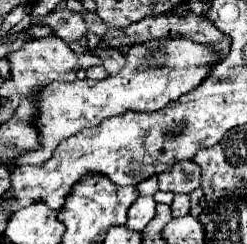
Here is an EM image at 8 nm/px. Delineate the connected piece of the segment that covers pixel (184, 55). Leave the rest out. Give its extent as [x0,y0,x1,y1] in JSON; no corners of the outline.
[16,39,222,165]

